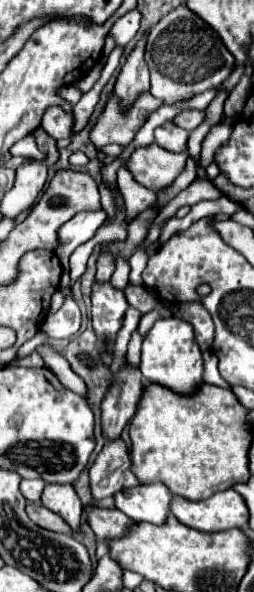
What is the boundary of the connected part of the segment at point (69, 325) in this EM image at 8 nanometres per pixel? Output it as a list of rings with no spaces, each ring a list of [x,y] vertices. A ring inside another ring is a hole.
[[[63,286],[61,290],[63,290],[63,294],[65,294],[63,306],[61,306],[57,312],[51,312],[51,314],[45,318],[43,326],[41,326],[41,330],[47,332],[49,338],[57,338],[57,340],[59,340],[59,338],[71,338],[71,336],[79,330],[79,326],[81,326],[79,306],[75,304],[73,298],[69,298],[67,286]]]

